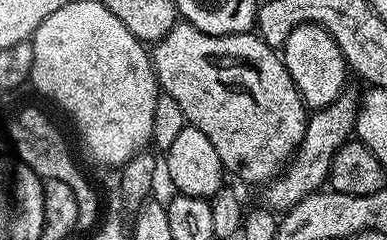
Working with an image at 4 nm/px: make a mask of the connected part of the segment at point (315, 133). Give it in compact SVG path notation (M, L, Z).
M347 88L337 96L337 100L333 100L333 104L314 111L308 117L305 136L295 149L294 158L287 163L282 173L266 183L264 190L267 191L264 192L263 198L270 209L276 212L292 210L297 203L305 200L305 196L324 189L331 176L333 156L354 135L360 101L360 95L355 95L351 88Z

